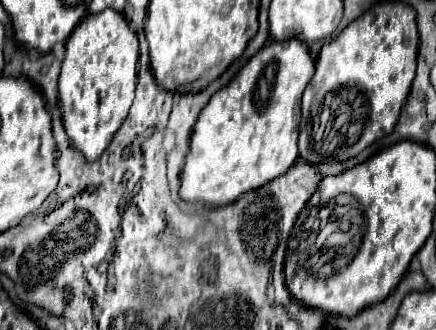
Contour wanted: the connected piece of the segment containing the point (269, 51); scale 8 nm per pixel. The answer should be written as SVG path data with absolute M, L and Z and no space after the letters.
M299 39L269 43L253 55L199 113L191 135L191 149L181 171L181 199L221 207L285 175L299 157L297 125L301 119L301 95L313 71L315 59Z

